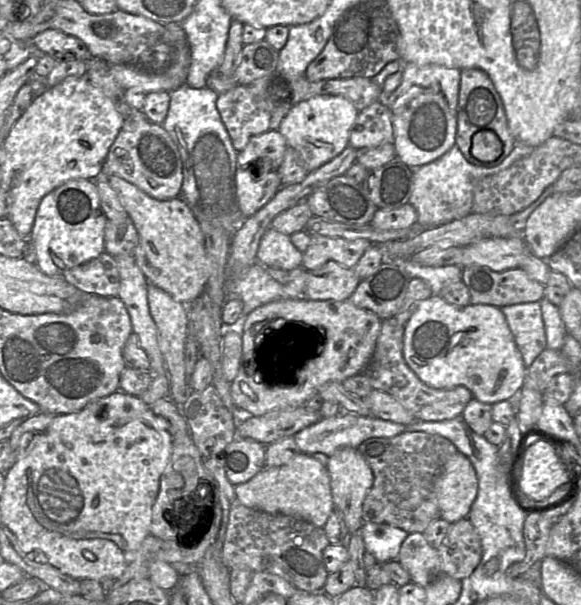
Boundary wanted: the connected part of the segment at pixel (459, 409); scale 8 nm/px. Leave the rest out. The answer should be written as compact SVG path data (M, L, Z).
M395 317L382 320L373 357L365 374L373 389L385 392L396 400L417 420L443 421L463 414L467 404L472 400L472 392L465 386L452 389L436 389L426 385L407 365L403 356L405 326L398 323Z

